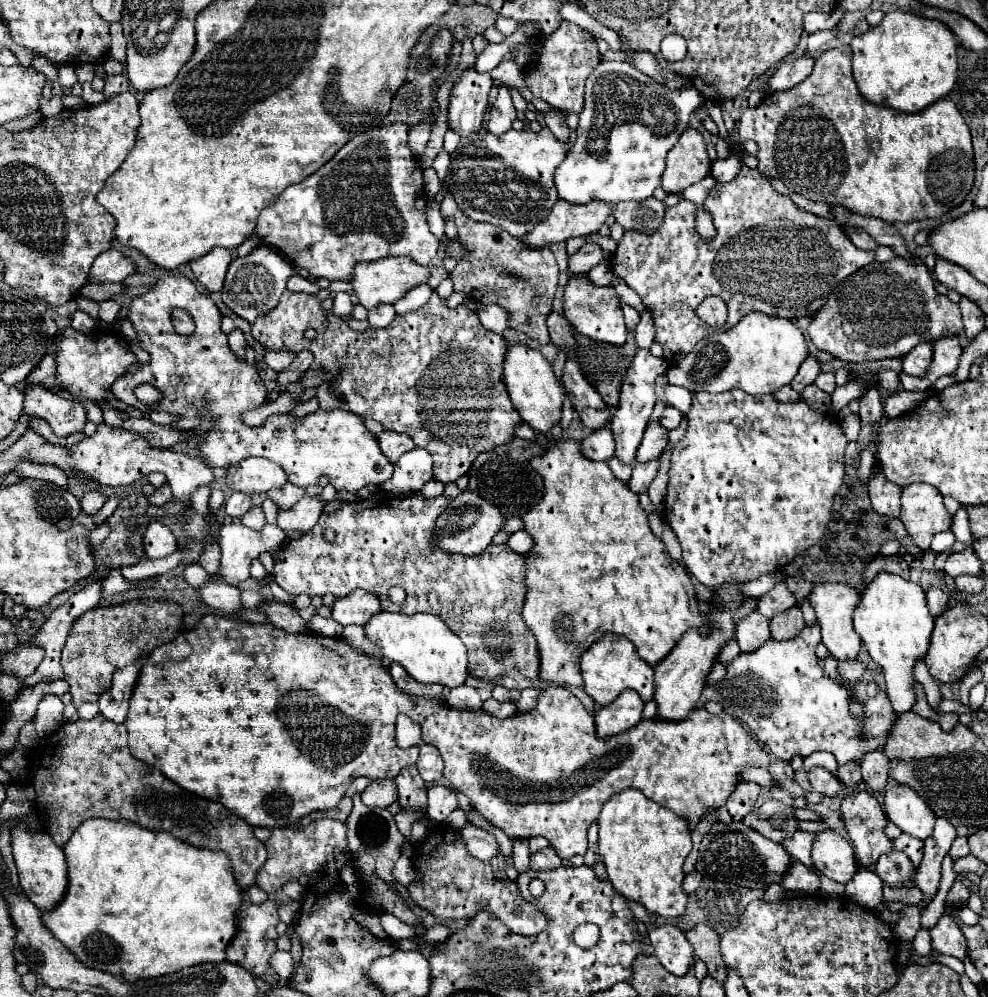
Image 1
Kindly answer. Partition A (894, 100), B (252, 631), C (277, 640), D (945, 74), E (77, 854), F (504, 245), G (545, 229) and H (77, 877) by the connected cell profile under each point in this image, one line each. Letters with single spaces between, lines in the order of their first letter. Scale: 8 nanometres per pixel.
A D
B C
E H
F
G

